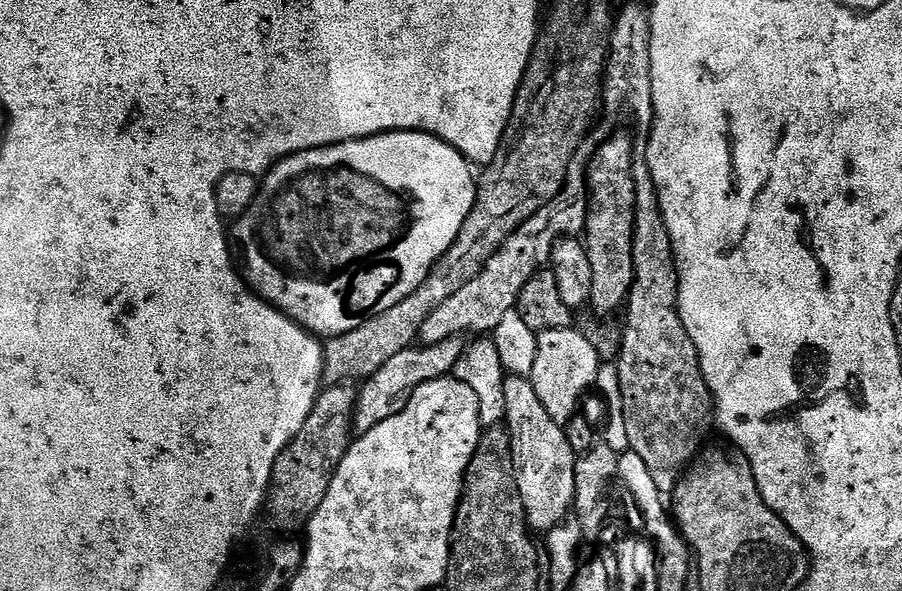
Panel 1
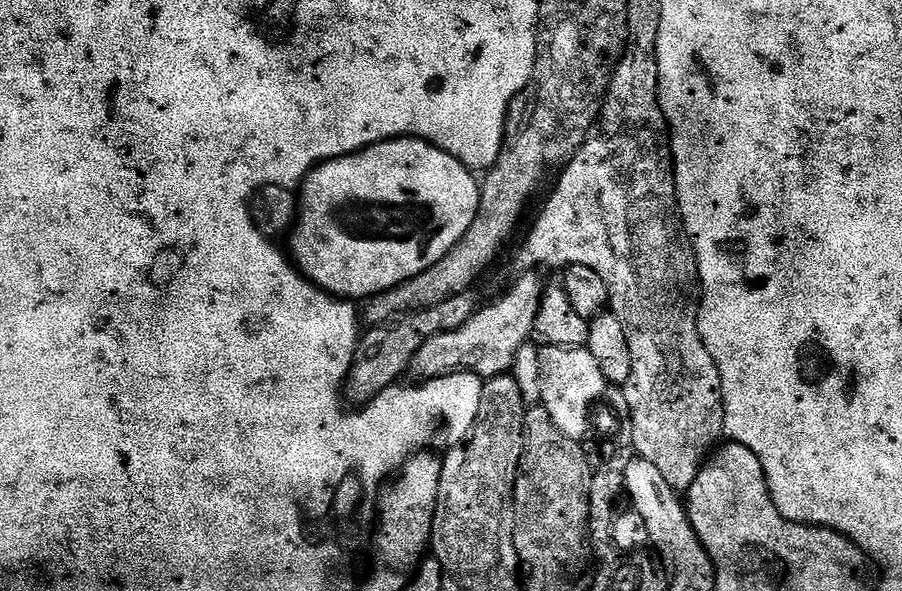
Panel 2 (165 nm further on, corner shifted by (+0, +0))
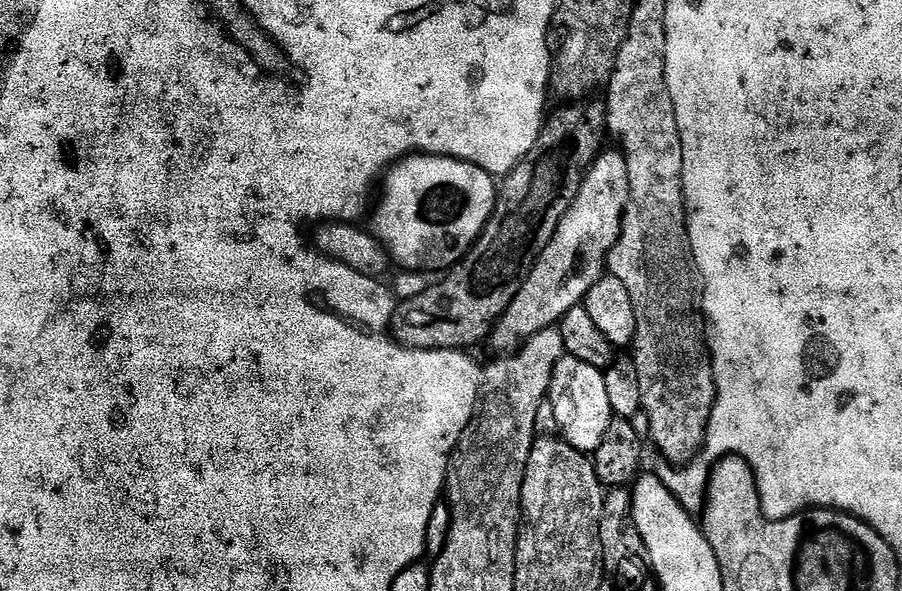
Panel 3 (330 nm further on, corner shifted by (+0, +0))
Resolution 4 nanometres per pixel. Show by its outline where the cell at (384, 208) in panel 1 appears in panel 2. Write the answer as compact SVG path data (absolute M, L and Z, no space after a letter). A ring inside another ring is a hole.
M415 138L384 140L361 152L325 161L308 174L303 185L304 200L302 196L298 223L291 233L291 259L306 279L334 296L364 302L389 292L434 266L470 230L480 209L481 190L472 176L449 152Z

